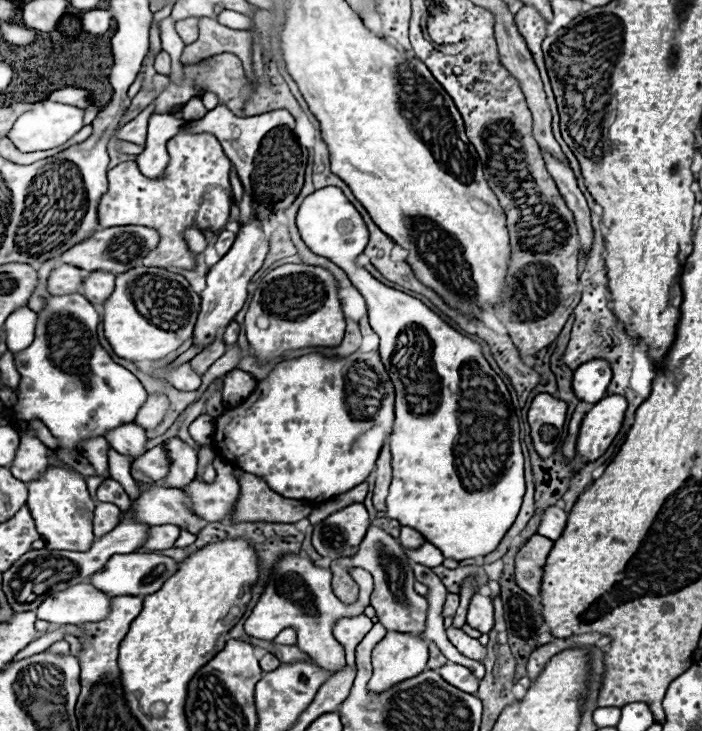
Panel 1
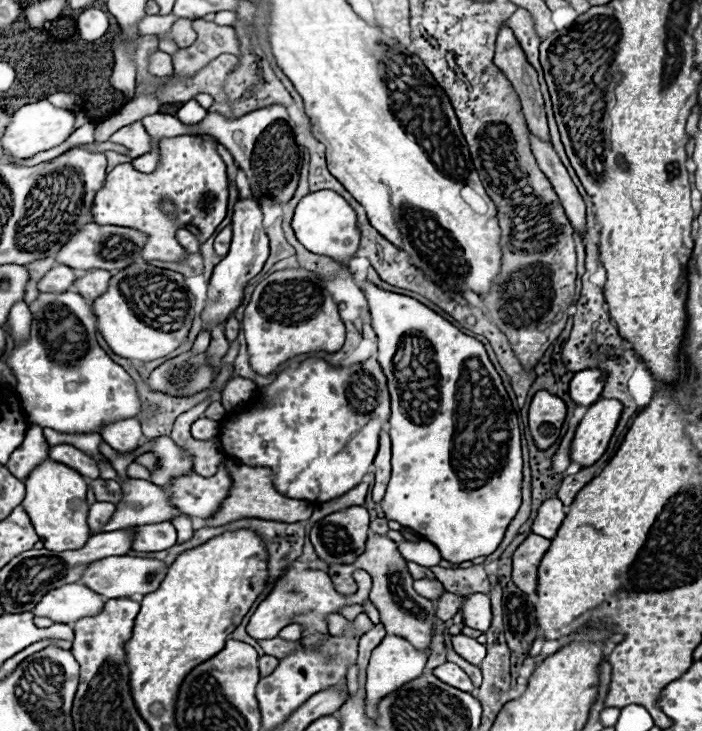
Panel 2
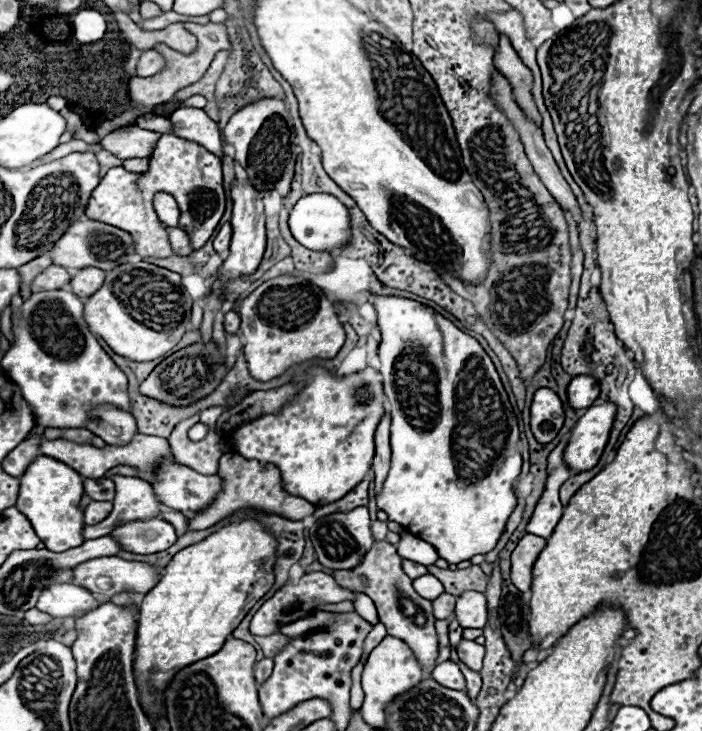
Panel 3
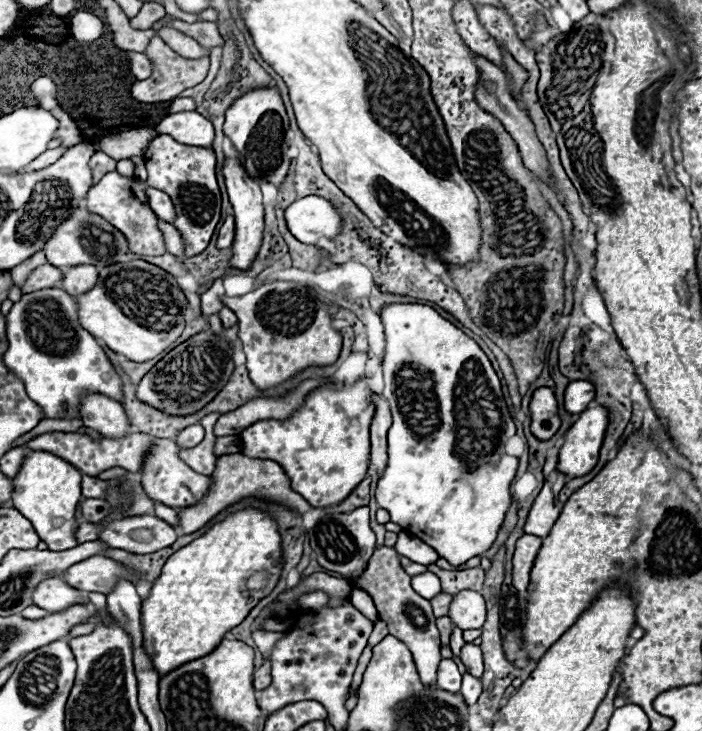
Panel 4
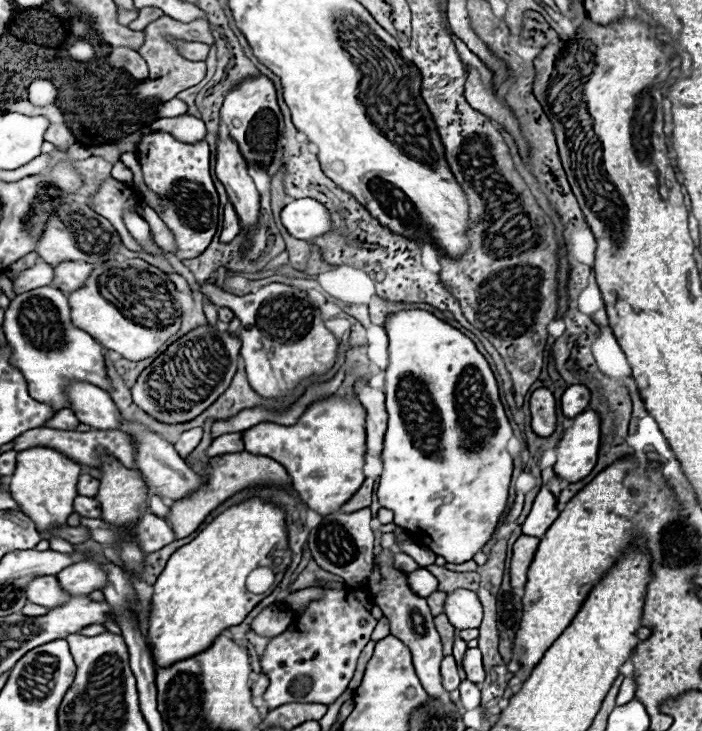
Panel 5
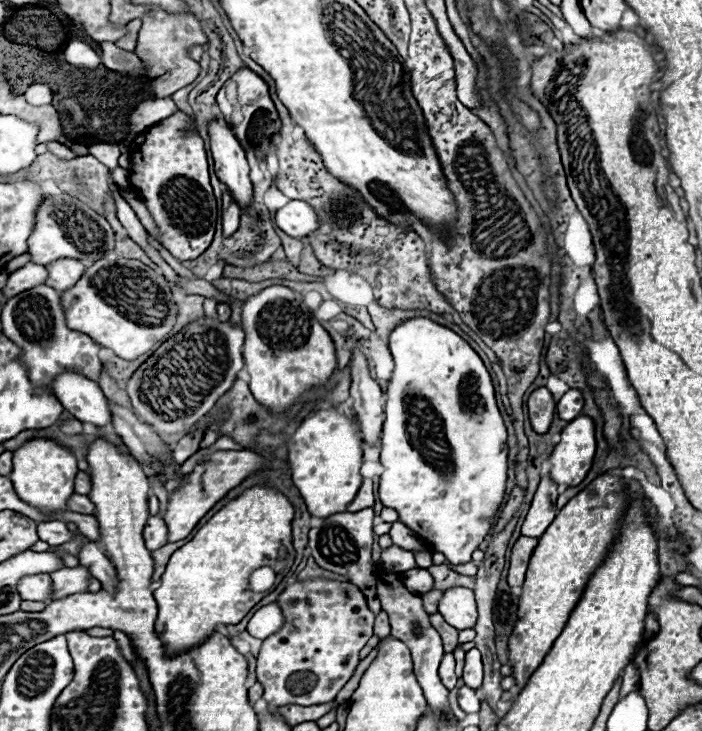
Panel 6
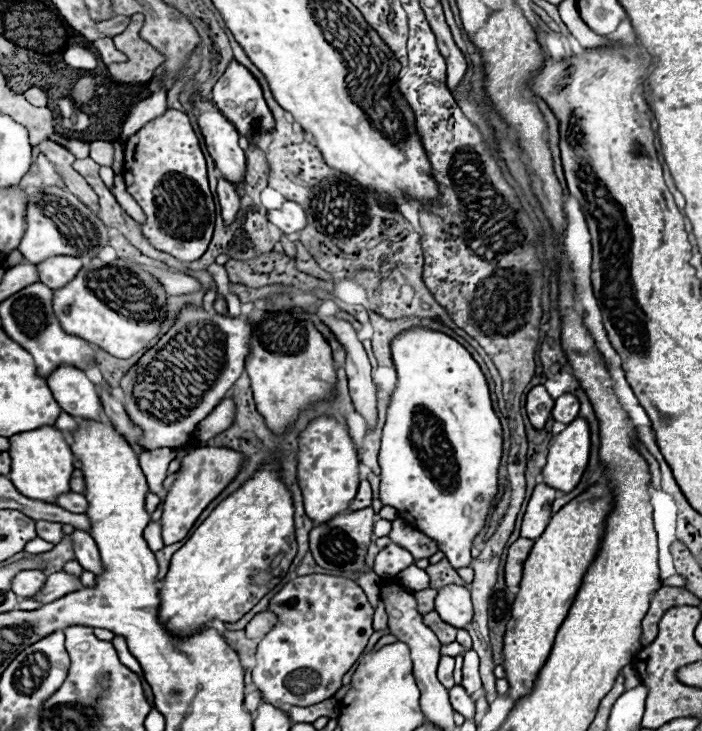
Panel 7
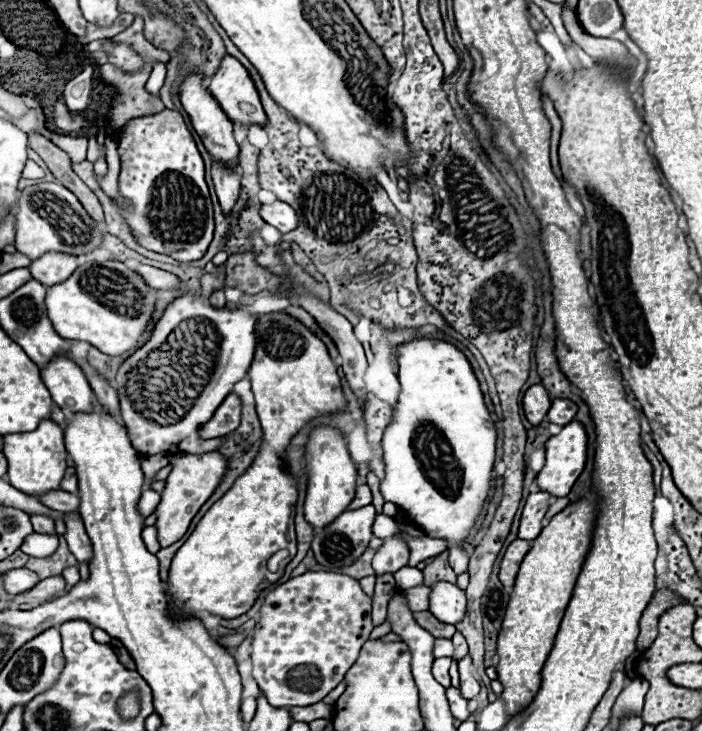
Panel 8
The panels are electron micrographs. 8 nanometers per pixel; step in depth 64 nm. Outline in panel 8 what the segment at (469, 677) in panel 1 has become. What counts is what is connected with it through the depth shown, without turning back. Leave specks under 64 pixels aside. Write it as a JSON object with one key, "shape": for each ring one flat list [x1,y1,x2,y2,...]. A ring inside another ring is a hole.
{"shape":[[436,658,432,664,432,676,436,678,436,682,440,682,444,688,450,686,450,676,448,676,448,668,452,664,452,658]]}

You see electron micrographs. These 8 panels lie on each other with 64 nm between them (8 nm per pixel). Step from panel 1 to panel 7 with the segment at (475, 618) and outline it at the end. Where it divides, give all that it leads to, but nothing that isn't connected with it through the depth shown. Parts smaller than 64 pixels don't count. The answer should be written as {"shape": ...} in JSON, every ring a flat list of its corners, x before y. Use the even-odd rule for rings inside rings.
{"shape":[[452,584,442,586,434,600,434,610,444,622,462,628,466,622,472,620,472,600,468,588]]}

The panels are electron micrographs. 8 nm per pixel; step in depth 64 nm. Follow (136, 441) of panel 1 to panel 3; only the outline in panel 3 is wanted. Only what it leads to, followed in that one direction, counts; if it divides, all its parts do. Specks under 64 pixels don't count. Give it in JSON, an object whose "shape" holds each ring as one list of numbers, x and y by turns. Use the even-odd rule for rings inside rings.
{"shape":[[102,404,92,408,92,420,88,422,88,430,100,436,106,444,128,444,132,436,138,432,136,420,130,412,124,412,112,404]]}

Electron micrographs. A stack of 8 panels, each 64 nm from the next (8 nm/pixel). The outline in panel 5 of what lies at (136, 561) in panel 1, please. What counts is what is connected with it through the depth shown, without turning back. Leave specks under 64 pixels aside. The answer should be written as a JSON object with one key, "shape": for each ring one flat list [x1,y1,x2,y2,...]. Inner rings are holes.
{"shape":[[88,560,64,568,62,572,56,574,56,578,60,588,72,596,90,594,94,588,102,590,106,584,104,570,96,562,88,562]]}

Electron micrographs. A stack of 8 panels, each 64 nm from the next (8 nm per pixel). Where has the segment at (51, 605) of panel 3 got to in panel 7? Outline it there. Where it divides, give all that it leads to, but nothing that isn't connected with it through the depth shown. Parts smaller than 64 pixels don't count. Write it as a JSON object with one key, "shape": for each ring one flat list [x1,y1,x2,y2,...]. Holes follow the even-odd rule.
{"shape":[[24,570,18,572,12,578,12,592,16,592,16,596,20,598,30,598,34,594,38,594,38,590,44,586,46,576,40,570]]}

